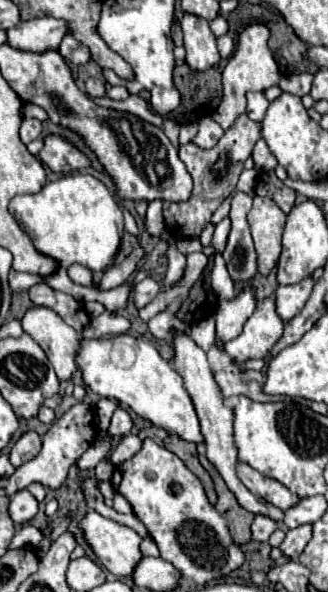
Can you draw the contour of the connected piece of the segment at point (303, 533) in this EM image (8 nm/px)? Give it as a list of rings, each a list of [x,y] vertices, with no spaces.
[[[302,525],[302,527],[296,527],[296,529],[290,529],[284,537],[284,541],[280,543],[280,551],[284,557],[296,561],[296,557],[304,551],[306,543],[310,541],[310,535],[312,535],[312,527],[310,525]]]

